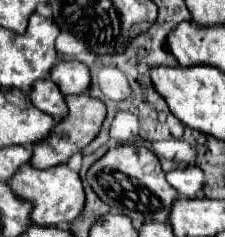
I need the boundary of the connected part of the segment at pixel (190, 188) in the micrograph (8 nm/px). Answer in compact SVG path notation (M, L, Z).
M186 167L186 169L176 169L166 173L168 183L182 195L196 199L198 193L204 189L204 173L198 167Z

